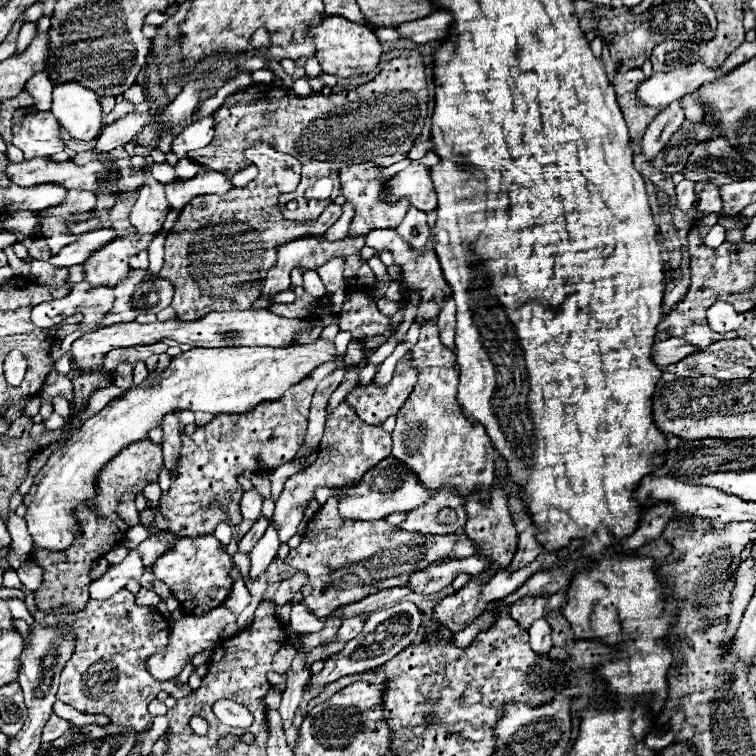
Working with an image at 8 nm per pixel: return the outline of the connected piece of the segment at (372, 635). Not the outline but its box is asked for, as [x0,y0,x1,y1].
[306,602,422,688]

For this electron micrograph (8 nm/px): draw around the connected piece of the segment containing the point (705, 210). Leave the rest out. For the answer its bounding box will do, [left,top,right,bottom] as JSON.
[695,184,722,220]

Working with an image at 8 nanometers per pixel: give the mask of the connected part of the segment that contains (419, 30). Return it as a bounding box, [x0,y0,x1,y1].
[398,10,450,44]

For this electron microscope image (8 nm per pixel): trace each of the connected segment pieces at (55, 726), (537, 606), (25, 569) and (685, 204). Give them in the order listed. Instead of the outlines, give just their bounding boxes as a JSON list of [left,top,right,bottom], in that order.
[[42,714,70,742],[510,596,546,630],[18,562,42,592],[676,180,696,212]]

